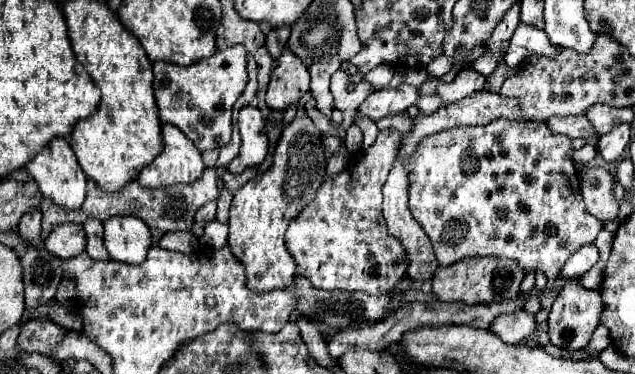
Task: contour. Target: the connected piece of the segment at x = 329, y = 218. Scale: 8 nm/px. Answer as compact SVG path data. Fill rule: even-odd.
M387 128L379 132L377 142L367 150L355 156L347 170L333 176L333 180L325 180L317 190L315 200L289 224L285 234L285 246L297 264L297 274L305 276L313 288L321 290L343 290L343 292L367 292L371 296L385 294L391 290L407 270L407 252L401 242L391 238L385 228L385 220L381 214L381 188L387 180L389 170L393 168L395 156L401 146L401 132L395 128Z

